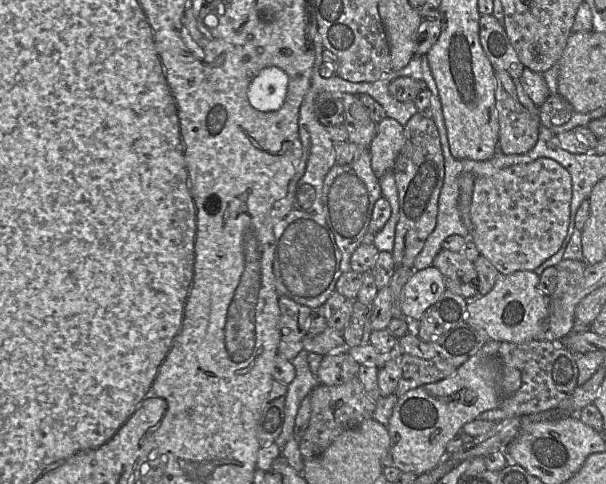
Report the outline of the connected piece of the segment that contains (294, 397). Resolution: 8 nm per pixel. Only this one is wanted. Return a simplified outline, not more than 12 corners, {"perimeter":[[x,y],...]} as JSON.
{"perimeter":[[308,352],[291,361],[295,378],[288,385],[285,421],[275,440],[281,450],[294,437],[302,400],[320,385],[309,368]]}

